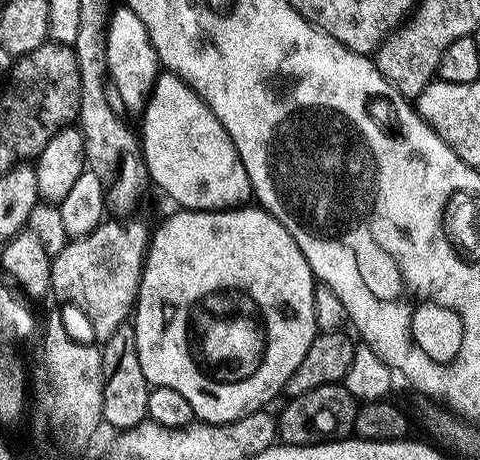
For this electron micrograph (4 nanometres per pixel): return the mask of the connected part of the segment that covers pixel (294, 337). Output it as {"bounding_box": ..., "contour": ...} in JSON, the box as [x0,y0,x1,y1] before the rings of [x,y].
{"bounding_box":[134,208,317,422],"contour":[[[237,208],[234,210],[185,210],[177,209],[177,214],[172,214],[156,231],[153,232],[152,238],[150,234],[150,243],[146,248],[146,257],[144,259],[144,273],[140,275],[140,293],[136,296],[136,304],[134,307],[134,325],[136,327],[136,343],[138,344],[138,364],[142,364],[142,373],[145,374],[149,387],[165,386],[166,388],[174,388],[174,392],[182,392],[182,397],[186,400],[186,404],[190,404],[193,415],[201,422],[233,422],[247,414],[253,414],[255,410],[265,409],[269,404],[268,401],[277,393],[283,391],[286,380],[290,380],[290,376],[294,376],[294,368],[298,368],[298,364],[302,364],[302,356],[306,356],[306,351],[310,349],[310,344],[316,339],[317,329],[314,320],[314,292],[317,283],[312,277],[312,269],[306,260],[306,256],[302,256],[302,252],[298,248],[298,244],[294,244],[294,236],[290,236],[290,232],[286,232],[286,228],[281,224],[274,215],[268,213],[263,208],[255,208],[256,210],[248,210],[249,208]]]}

